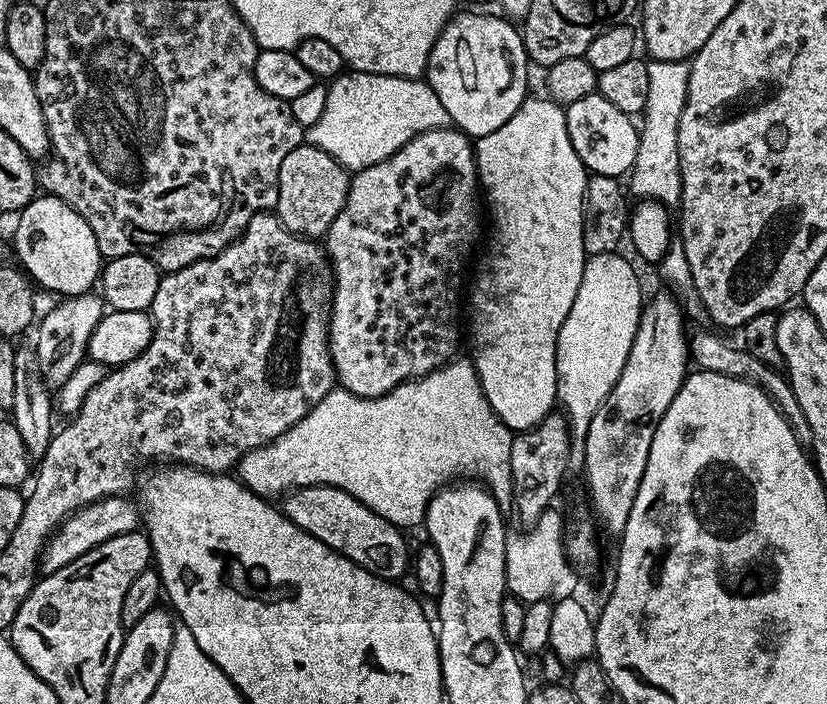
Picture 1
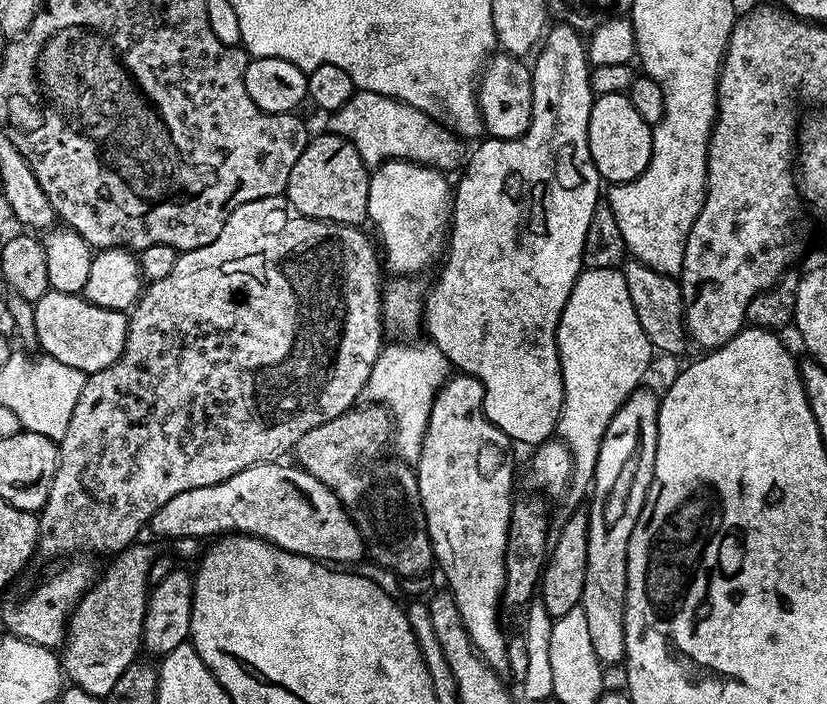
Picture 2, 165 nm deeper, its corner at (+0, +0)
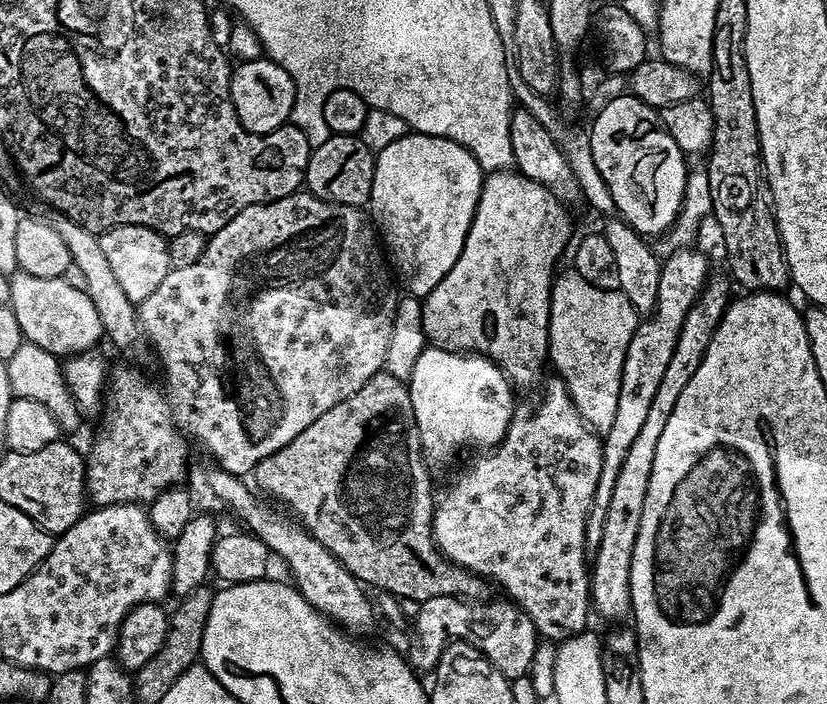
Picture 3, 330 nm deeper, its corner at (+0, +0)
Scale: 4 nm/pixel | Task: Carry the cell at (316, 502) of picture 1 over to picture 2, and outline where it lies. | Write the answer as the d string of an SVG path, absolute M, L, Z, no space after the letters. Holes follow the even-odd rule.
M288 462L250 466L226 478L226 482L174 494L162 510L154 513L150 528L160 536L173 538L216 538L221 534L257 536L282 550L332 566L352 566L355 560L365 559L364 535L340 499L303 468L284 463Z

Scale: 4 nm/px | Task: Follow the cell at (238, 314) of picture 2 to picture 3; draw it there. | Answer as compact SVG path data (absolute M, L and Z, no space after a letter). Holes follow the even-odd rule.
M307 190L291 192L286 198L278 198L269 204L246 206L246 210L234 214L234 218L230 218L230 222L226 222L222 230L208 237L208 245L198 262L193 262L191 266L172 268L166 278L162 278L158 290L154 290L150 298L141 302L138 311L143 339L151 347L152 344L156 347L156 356L164 367L164 392L158 385L151 384L136 368L111 369L102 397L102 411L98 416L100 429L92 440L92 449L86 452L84 466L86 496L93 505L147 506L166 489L183 485L184 475L188 472L188 440L184 437L184 432L189 432L216 459L215 463L219 467L235 476L247 477L247 472L248 475L255 473L262 458L274 454L274 450L282 450L286 442L298 438L298 434L302 434L306 426L322 418L322 414L326 414L330 406L338 406L338 402L362 390L362 386L370 382L372 375L384 368L390 334L394 330L398 288L386 267L386 256L382 251L377 230L370 223L369 217L365 213L364 217L362 213L360 208L326 202Z

